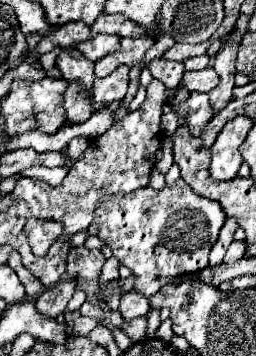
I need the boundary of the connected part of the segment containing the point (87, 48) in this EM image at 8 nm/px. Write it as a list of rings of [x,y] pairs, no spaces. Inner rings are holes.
[[[98,34],[96,38],[84,40],[78,44],[78,50],[92,62],[96,62],[98,58],[114,52],[118,48],[120,36],[110,36],[110,34]]]

